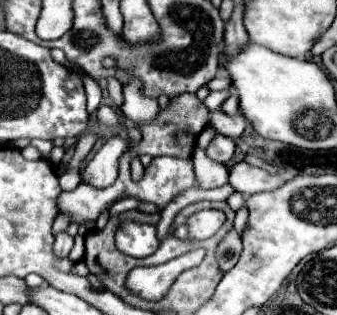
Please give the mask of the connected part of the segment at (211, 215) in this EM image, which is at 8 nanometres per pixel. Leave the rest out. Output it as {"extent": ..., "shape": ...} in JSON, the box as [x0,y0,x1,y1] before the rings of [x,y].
{"extent":[187,209,226,241],"shape":[[[203,209],[203,211],[197,211],[193,213],[189,219],[187,219],[187,241],[193,241],[193,239],[206,239],[215,234],[215,231],[221,227],[221,223],[224,223],[226,219],[225,214],[222,211],[215,209]]]}

